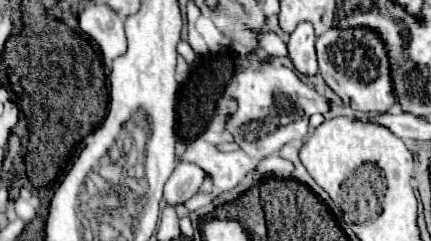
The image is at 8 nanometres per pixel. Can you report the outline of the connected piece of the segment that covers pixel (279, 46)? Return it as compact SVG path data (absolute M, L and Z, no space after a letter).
M260 32L260 44L272 58L282 58L282 56L288 58L286 44L274 32Z

